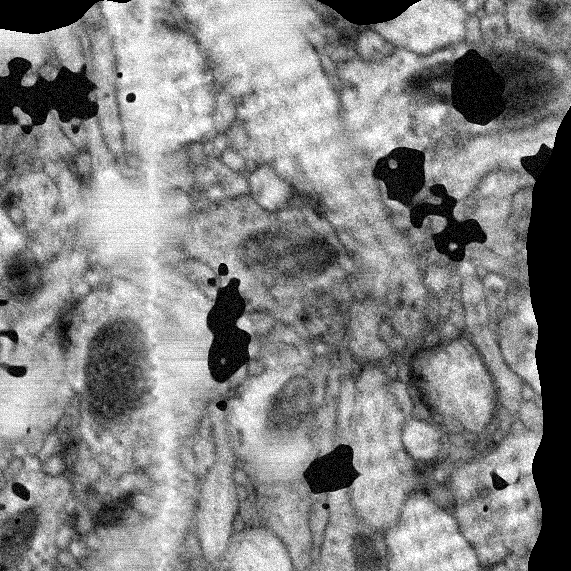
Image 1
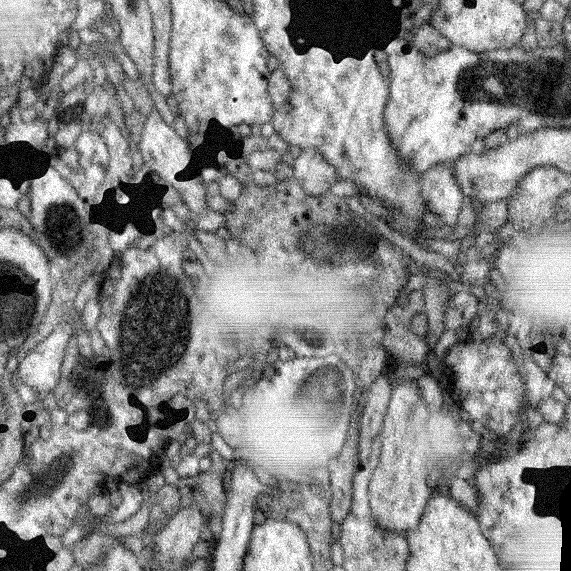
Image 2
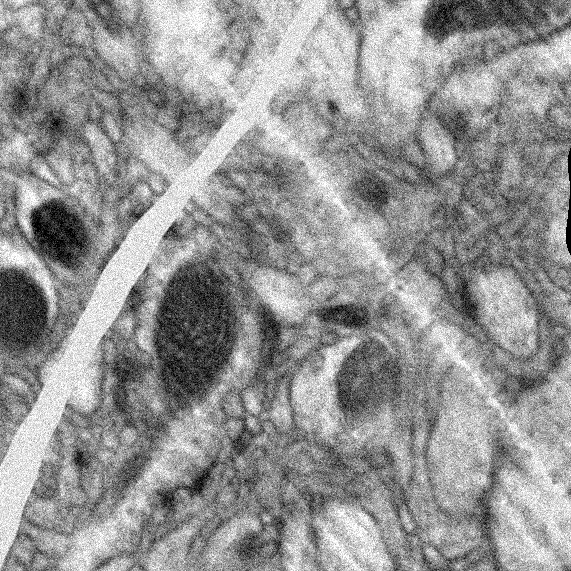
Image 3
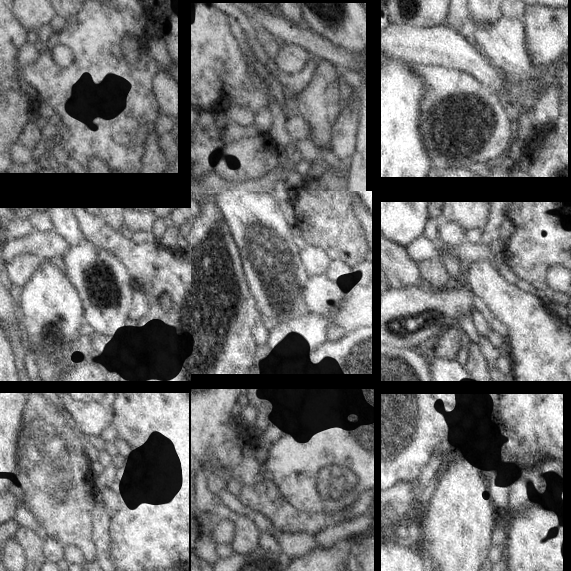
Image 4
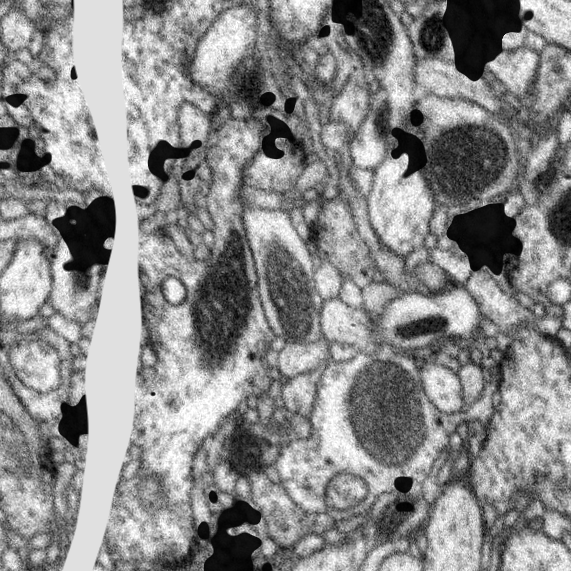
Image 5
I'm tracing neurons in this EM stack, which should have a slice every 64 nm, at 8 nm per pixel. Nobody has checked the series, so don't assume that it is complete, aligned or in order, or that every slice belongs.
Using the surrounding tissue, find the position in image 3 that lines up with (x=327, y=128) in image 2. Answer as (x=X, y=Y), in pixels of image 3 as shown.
(x=308, y=83)

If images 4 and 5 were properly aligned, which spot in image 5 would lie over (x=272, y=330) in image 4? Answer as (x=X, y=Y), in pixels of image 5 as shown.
(x=282, y=349)

